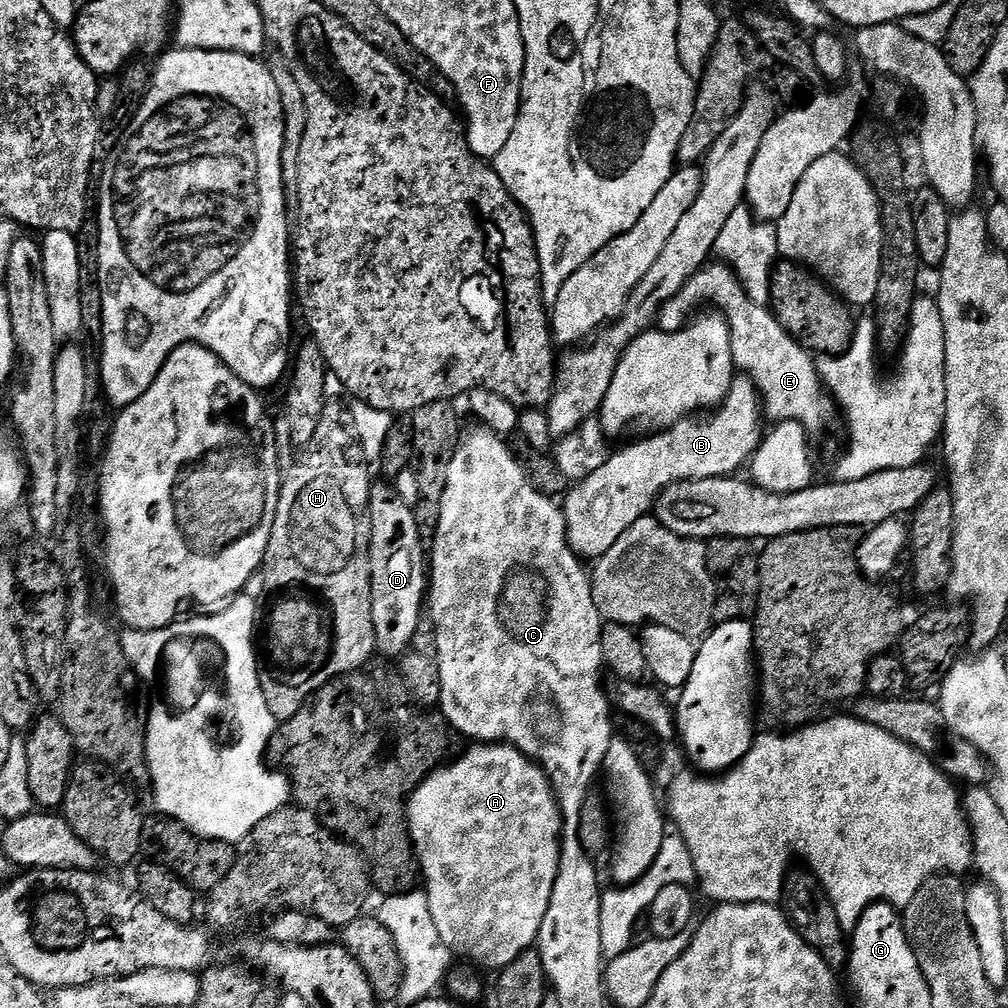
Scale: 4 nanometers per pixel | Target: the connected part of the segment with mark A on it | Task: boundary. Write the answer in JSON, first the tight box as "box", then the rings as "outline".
{"box":[408,742,563,970],"outline":[[[476,742],[471,747],[469,752],[462,753],[453,764],[445,763],[435,772],[424,777],[424,781],[412,792],[412,796],[408,799],[408,833],[412,836],[412,847],[416,849],[416,859],[420,862],[422,884],[430,902],[430,914],[434,917],[434,926],[438,926],[438,934],[442,937],[442,942],[446,942],[453,957],[465,956],[468,959],[465,961],[481,969],[499,970],[510,966],[514,958],[529,951],[538,938],[542,928],[542,918],[546,918],[546,910],[550,908],[550,894],[554,894],[554,882],[558,878],[560,869],[563,816],[560,813],[560,804],[553,797],[552,783],[548,781],[544,769],[535,760],[528,759],[507,742],[495,744]]]}

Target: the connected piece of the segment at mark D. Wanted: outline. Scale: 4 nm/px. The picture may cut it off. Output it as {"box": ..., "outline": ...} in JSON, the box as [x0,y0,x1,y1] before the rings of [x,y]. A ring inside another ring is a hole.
{"box":[368,483,426,658],"outline":[[[373,483],[368,513],[372,523],[370,558],[376,652],[398,658],[406,650],[410,638],[414,638],[426,604],[426,548],[418,534],[413,505],[402,502],[391,483]]]}

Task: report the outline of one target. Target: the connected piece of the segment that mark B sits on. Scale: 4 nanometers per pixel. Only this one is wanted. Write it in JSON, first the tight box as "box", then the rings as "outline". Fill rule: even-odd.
{"box":[562,378,762,562],"outline":[[[751,378],[733,379],[730,390],[728,391],[728,397],[725,398],[709,416],[712,416],[709,420],[700,420],[704,418],[680,420],[674,426],[665,428],[663,432],[645,435],[643,438],[640,438],[644,440],[638,441],[637,444],[630,445],[629,448],[622,449],[621,452],[613,451],[611,455],[609,455],[608,461],[604,466],[601,466],[598,470],[594,470],[593,473],[590,473],[589,476],[585,477],[584,480],[580,481],[580,483],[577,483],[575,487],[572,488],[572,493],[569,491],[567,495],[563,497],[562,507],[564,510],[566,530],[568,531],[568,544],[577,556],[583,558],[585,561],[589,560],[588,562],[599,560],[602,554],[606,554],[606,550],[610,550],[610,546],[614,546],[614,542],[618,542],[618,538],[622,538],[622,534],[626,534],[626,530],[630,530],[630,526],[634,526],[634,522],[638,522],[641,516],[647,516],[653,511],[656,500],[659,498],[660,491],[663,490],[663,488],[668,488],[671,484],[677,484],[683,480],[705,480],[706,478],[714,478],[715,476],[728,478],[733,474],[739,473],[736,471],[738,471],[740,467],[743,469],[745,465],[751,461],[762,441],[762,430],[760,432],[760,420],[762,421],[762,401],[759,392],[756,390],[756,383],[753,382]]]}

